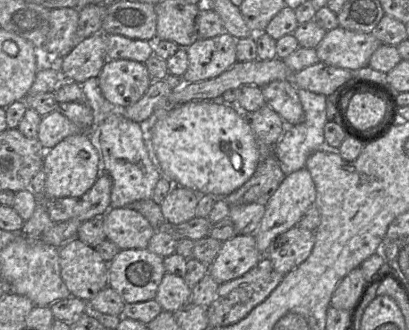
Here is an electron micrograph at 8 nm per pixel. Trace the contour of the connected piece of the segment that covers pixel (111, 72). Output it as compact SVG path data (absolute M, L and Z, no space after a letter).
M128 59L107 60L97 80L104 98L124 107L136 103L154 81L144 63Z

